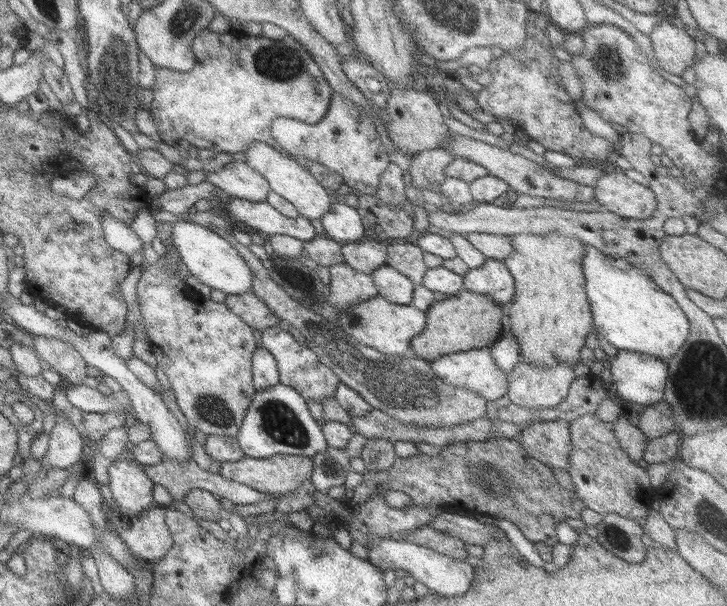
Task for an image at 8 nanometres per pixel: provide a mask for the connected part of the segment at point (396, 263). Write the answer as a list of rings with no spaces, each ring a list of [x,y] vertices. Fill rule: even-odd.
[[[388,244],[386,264],[406,275],[415,286],[422,285],[428,269],[423,254],[414,244]]]

